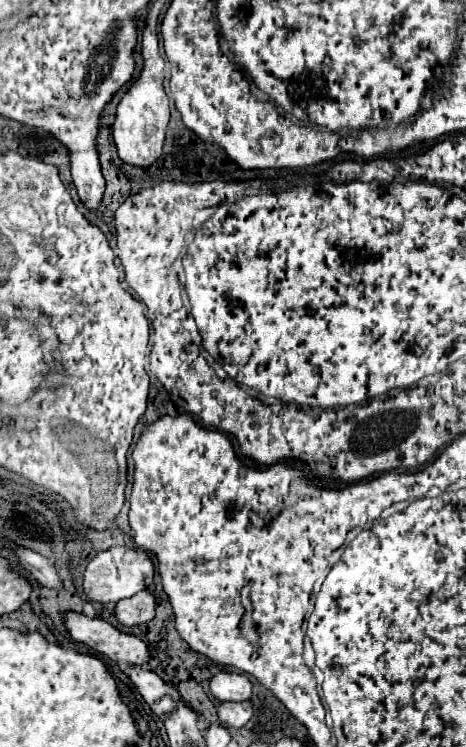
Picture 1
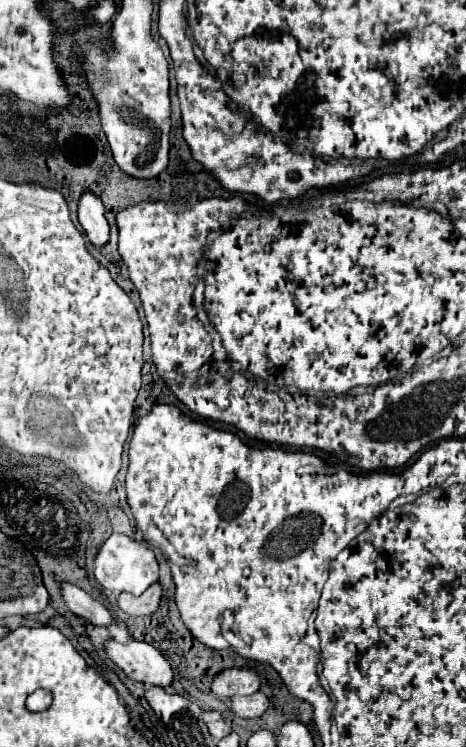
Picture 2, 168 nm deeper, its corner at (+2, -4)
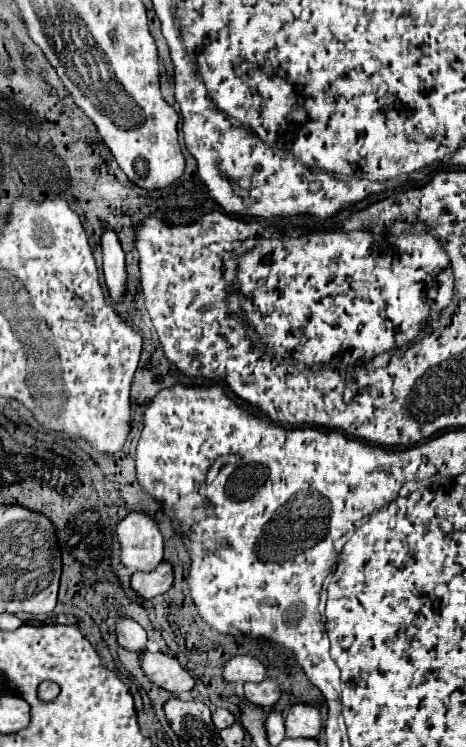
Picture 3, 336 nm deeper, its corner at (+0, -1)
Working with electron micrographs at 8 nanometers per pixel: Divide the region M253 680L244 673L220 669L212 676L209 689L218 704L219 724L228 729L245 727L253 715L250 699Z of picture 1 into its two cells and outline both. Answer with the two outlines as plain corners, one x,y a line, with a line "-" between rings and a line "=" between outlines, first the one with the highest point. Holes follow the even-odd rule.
220,669
212,676
209,689
211,697
220,703
241,703
250,701
253,680
244,673
=
250,701
241,703
220,703
217,708
219,724
228,729
238,729
245,727
253,715

